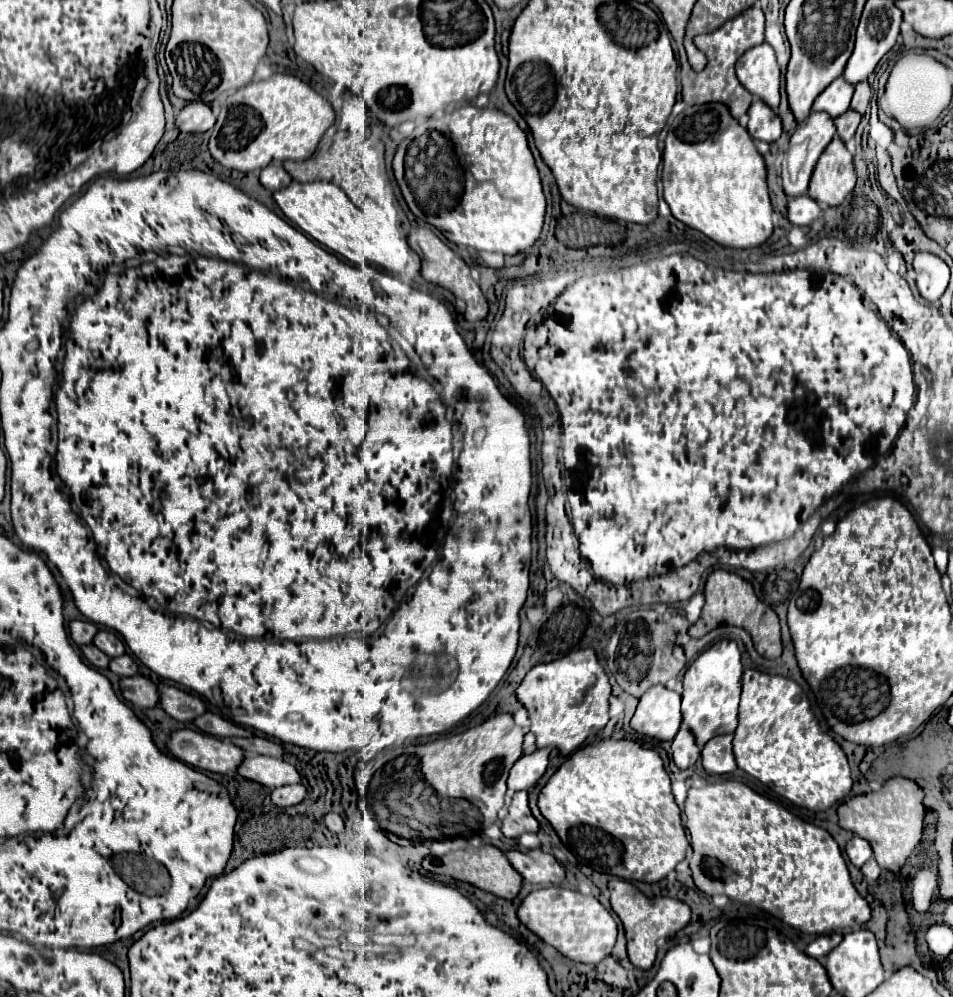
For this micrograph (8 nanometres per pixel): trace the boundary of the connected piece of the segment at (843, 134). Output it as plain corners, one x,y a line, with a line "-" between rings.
848,110
848,112
844,112
842,116
838,116
838,118
834,120
838,138
840,138
844,144
848,144
848,142
852,140
852,136
856,134
856,128
858,128
858,124
860,124
860,118
862,118
860,114
856,114
854,110

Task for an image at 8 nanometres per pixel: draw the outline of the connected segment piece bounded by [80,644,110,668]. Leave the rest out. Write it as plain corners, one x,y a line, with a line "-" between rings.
88,644
88,646
80,646
80,650
82,650
82,654
86,656
86,660
88,660
94,668
108,668
110,658
108,658
104,652
100,652
98,648
94,648
92,644

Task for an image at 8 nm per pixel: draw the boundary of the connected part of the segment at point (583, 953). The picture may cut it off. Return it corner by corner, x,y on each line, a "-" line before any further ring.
562,886
530,892
518,908
518,920
540,940
554,946
562,956
582,964
598,964
616,944
616,922
610,912
594,896
584,896

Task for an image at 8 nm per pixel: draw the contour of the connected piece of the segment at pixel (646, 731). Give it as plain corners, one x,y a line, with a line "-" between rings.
652,686
636,708
630,726
650,738
672,740
682,722
680,696
666,686

